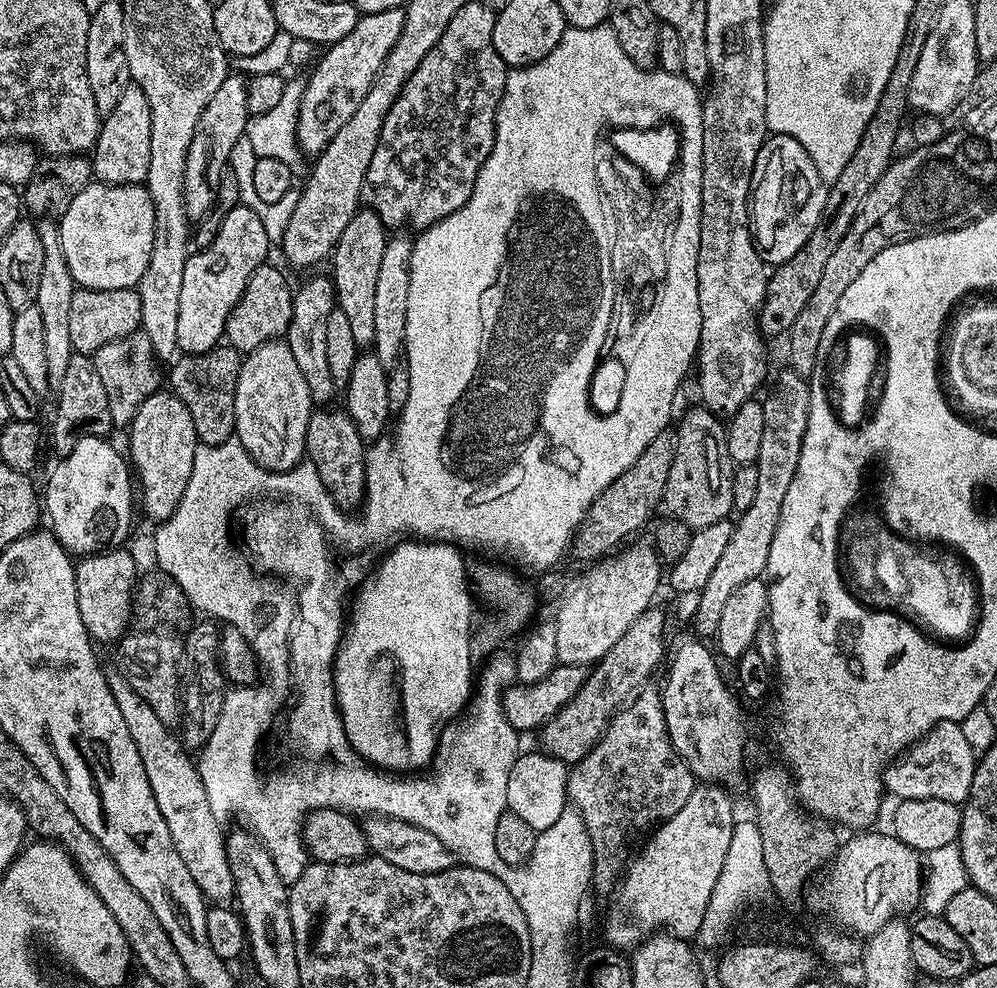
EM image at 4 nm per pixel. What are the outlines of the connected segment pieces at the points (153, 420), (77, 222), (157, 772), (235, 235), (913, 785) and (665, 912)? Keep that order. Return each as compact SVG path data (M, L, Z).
M171 390L155 392L138 406L128 434L126 452L138 481L139 507L140 504L144 507L145 514L153 522L170 518L190 482L190 470L198 447L190 410L186 410L185 404Z
M93 182L87 184L84 189L70 202L70 206L59 217L58 227L60 241L62 242L62 254L66 254L66 266L70 266L70 274L75 284L81 288L90 290L122 290L123 288L136 288L140 283L142 274L146 274L146 266L150 266L150 254L154 250L154 202L150 198L147 187L144 184L101 184Z
M120 671L108 672L108 685L110 694L114 694L114 703L126 722L126 730L130 730L130 738L134 738L138 758L142 758L150 790L154 790L154 802L158 802L158 810L162 810L166 826L170 826L170 838L174 838L174 846L182 857L182 862L186 862L190 878L198 882L198 890L209 901L231 901L236 887L226 854L226 832L225 829L220 829L223 828L222 821L214 818L210 798L206 798L206 786L202 786L199 767L194 763L193 757L191 760L187 756L189 753L181 741L172 737L173 729L164 724L158 714L154 714L154 710L150 710L150 702L134 694L134 686L126 682Z
M236 204L219 217L216 237L201 252L193 251L182 270L182 294L178 298L178 349L181 353L205 352L217 347L224 327L238 298L246 288L250 274L269 259L270 241L266 226L254 210Z
M943 720L915 744L909 747L895 762L884 769L884 787L896 795L897 801L910 798L942 798L942 802L954 802L963 805L970 794L974 774L978 763L977 753L972 751L970 743L954 720Z
M697 783L690 798L686 798L686 806L682 806L674 818L655 829L643 841L644 849L629 859L622 879L612 889L612 895L607 901L608 917L604 920L604 936L611 947L617 950L635 949L636 945L661 930L667 930L671 935L687 941L699 937L706 906L710 906L710 894L714 894L714 885L718 883L730 847L731 832L738 821L737 814L732 813L732 800L724 792L727 791L721 785Z

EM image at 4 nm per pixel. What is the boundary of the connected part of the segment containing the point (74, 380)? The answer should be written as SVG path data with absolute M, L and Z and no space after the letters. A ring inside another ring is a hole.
M73 354L58 380L60 393L56 396L56 417L52 420L52 448L57 452L55 455L62 458L74 450L83 436L107 437L113 426L110 402L106 402L106 390L102 387L102 378L98 378L98 370L94 370L91 355Z

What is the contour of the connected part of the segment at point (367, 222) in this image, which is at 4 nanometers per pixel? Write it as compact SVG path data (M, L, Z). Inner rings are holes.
M364 206L356 211L354 218L350 218L346 230L342 230L342 238L338 238L332 249L330 279L336 288L336 307L346 314L357 346L374 345L374 297L382 250L386 250L389 239L389 233L376 212Z

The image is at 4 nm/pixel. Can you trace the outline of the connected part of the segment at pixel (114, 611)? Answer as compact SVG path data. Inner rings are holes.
M123 547L109 548L106 552L95 552L93 556L85 556L76 564L76 589L78 590L78 610L82 613L82 622L86 626L89 636L93 641L100 642L100 640L112 640L116 642L121 639L129 631L130 621L132 619L132 591L136 587L138 579L138 571L136 572L136 560L130 553L124 552Z

